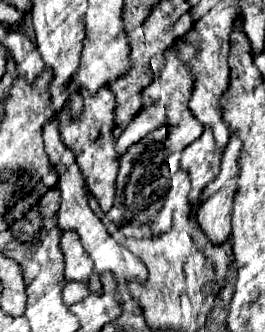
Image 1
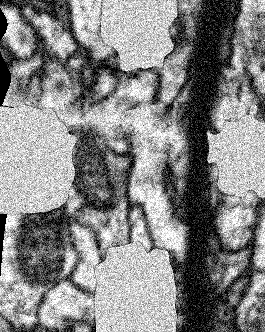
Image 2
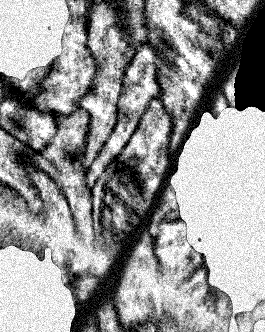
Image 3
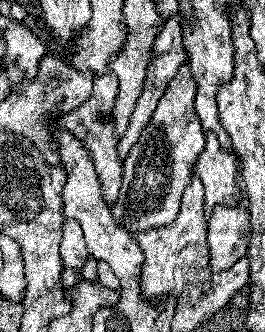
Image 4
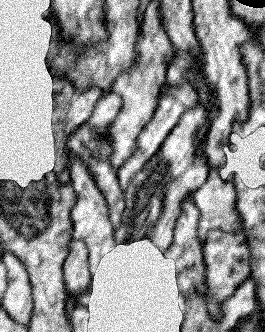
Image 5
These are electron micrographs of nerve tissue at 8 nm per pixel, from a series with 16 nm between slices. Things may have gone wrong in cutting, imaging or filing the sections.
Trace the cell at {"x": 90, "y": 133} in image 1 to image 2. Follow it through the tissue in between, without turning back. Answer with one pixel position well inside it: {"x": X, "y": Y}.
{"x": 157, "y": 111}

